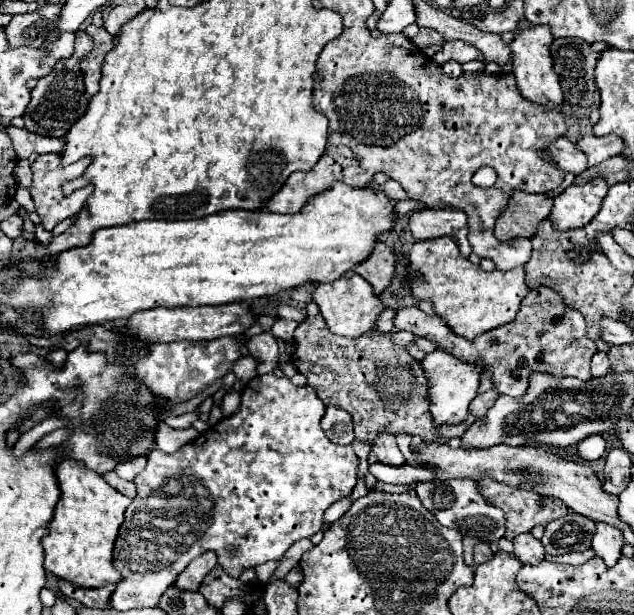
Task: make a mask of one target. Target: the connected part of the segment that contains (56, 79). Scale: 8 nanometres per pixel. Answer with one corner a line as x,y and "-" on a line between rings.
76,31
74,53
70,57
58,61
50,75
38,79
38,85
32,91
32,101
28,103
26,113
24,113
24,121
26,121
28,131
38,133
38,135
46,135
46,137
64,137
66,131
70,131
70,127
86,113
88,97
84,91
80,61
86,57
86,51
90,51
92,43
94,41
90,39
90,35
86,35
86,31

